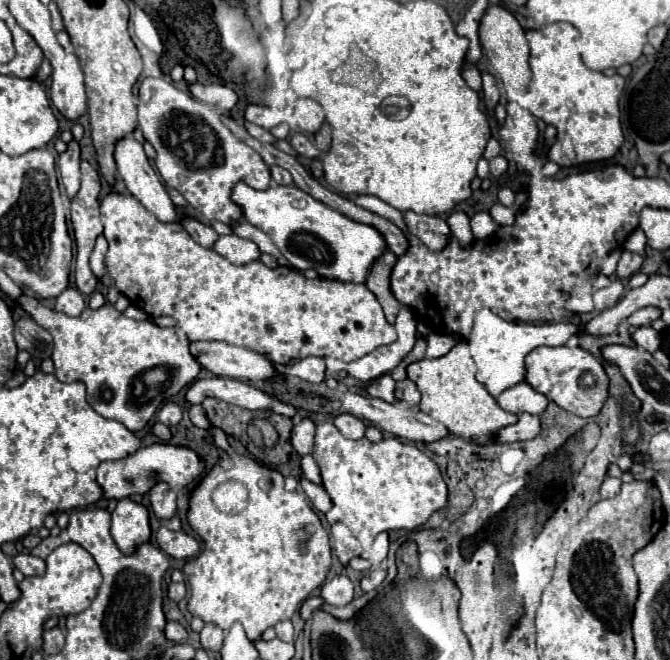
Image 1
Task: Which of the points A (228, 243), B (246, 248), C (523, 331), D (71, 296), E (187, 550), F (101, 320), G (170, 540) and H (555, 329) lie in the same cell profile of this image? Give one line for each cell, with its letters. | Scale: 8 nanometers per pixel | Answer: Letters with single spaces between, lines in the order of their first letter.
A B
C H
D
E G
F

